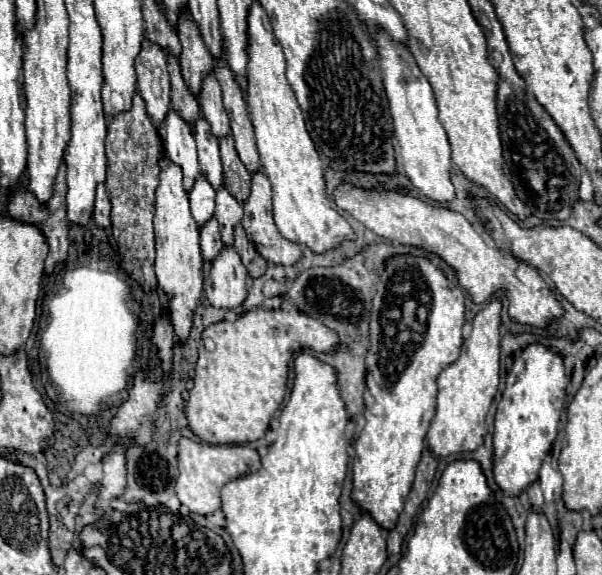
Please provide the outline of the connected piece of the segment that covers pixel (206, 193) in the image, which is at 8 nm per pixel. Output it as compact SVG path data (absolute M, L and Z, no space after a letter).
M199 173L195 179L193 189L189 191L189 201L191 201L191 213L197 221L197 225L203 225L213 217L215 211L215 189L207 181L205 173Z

